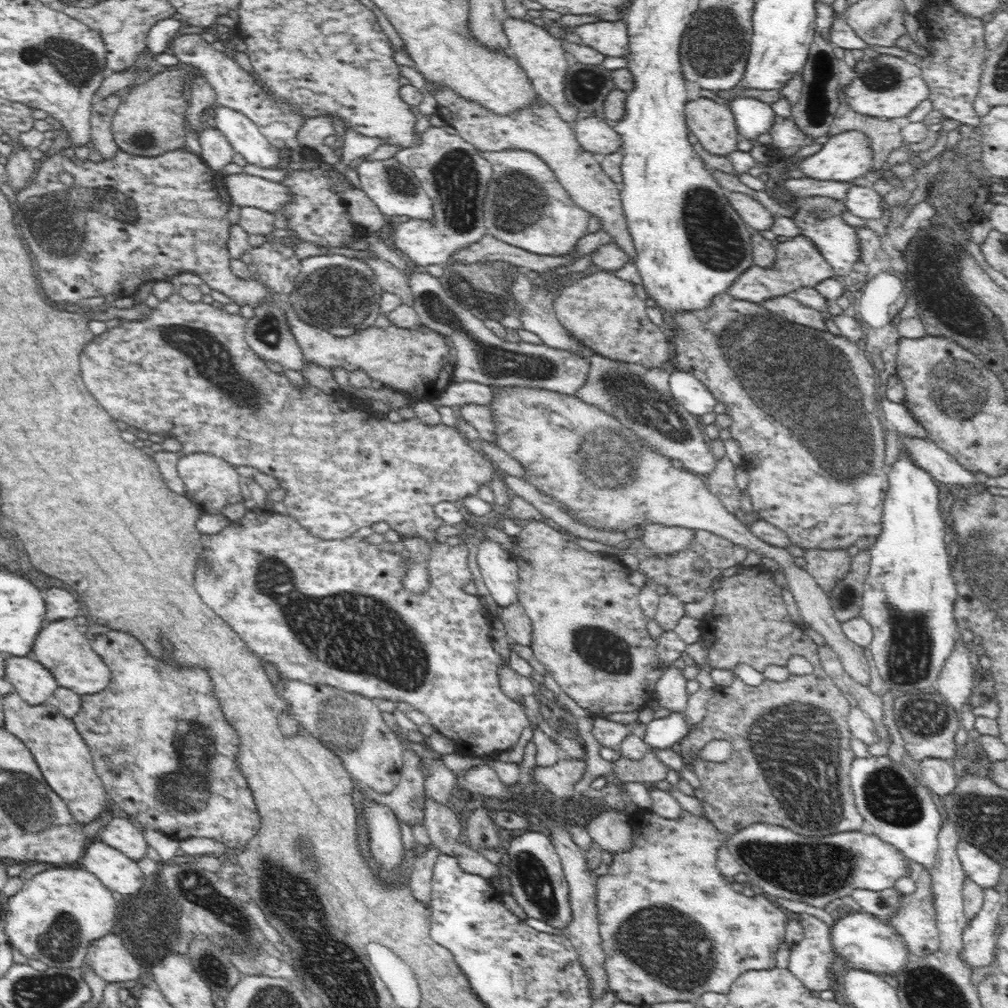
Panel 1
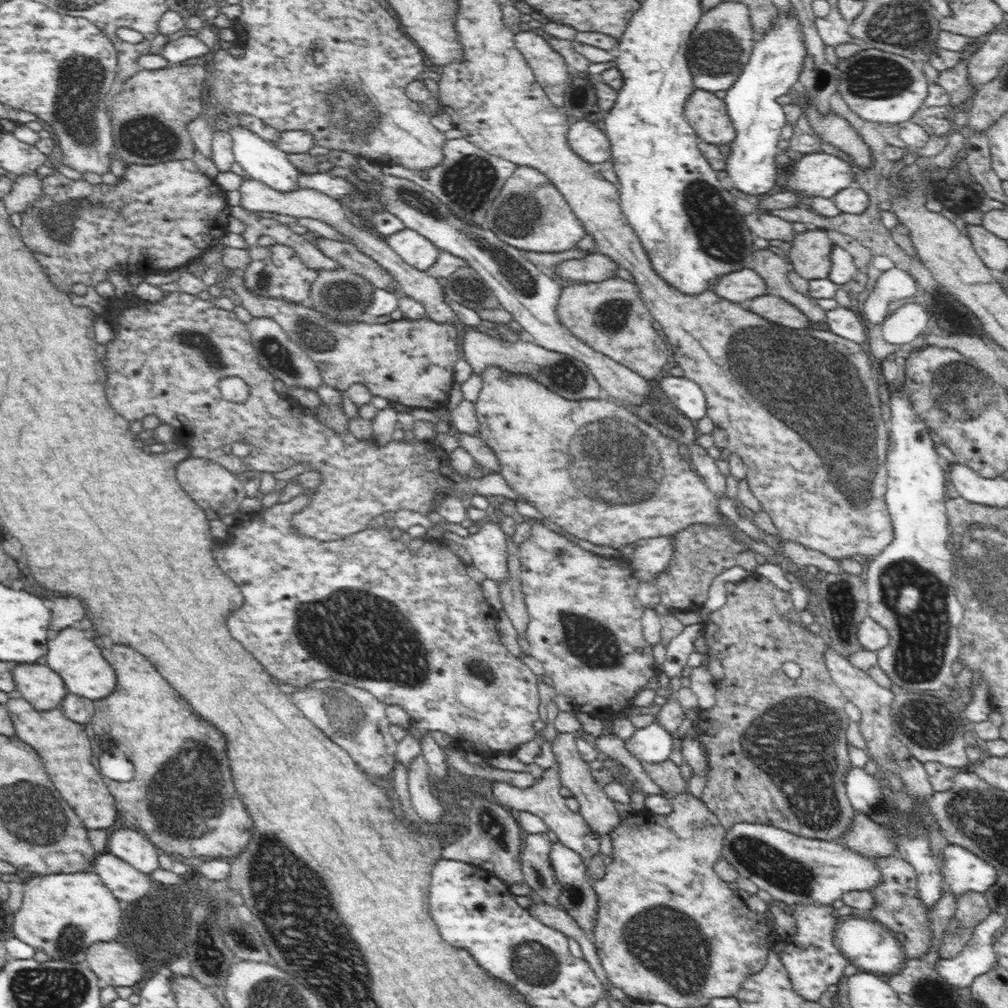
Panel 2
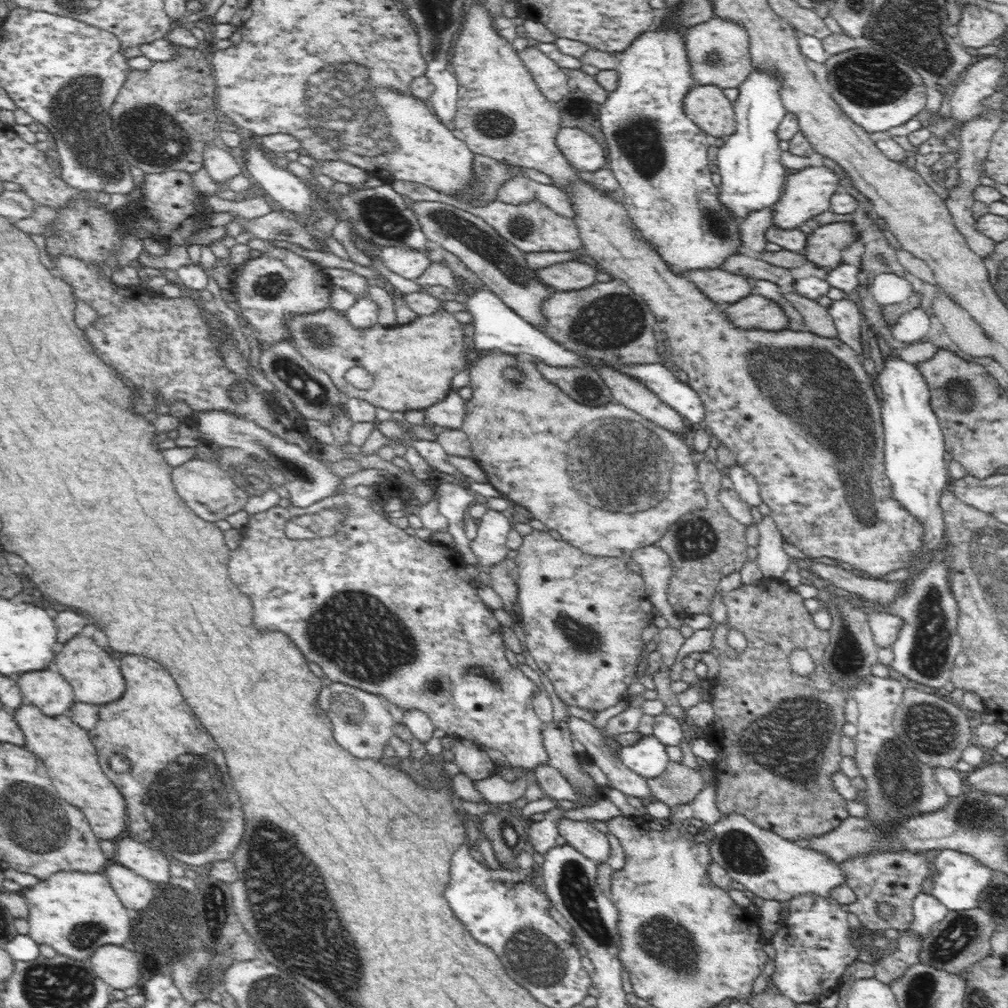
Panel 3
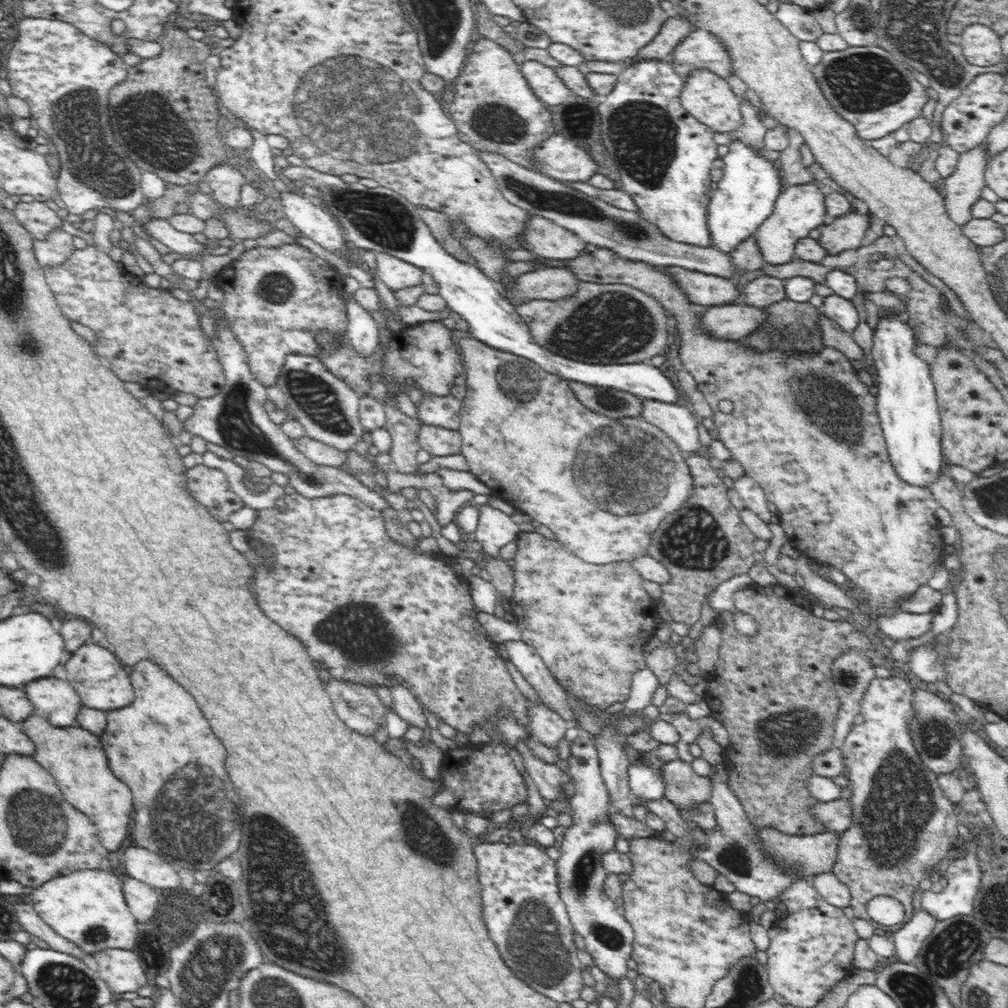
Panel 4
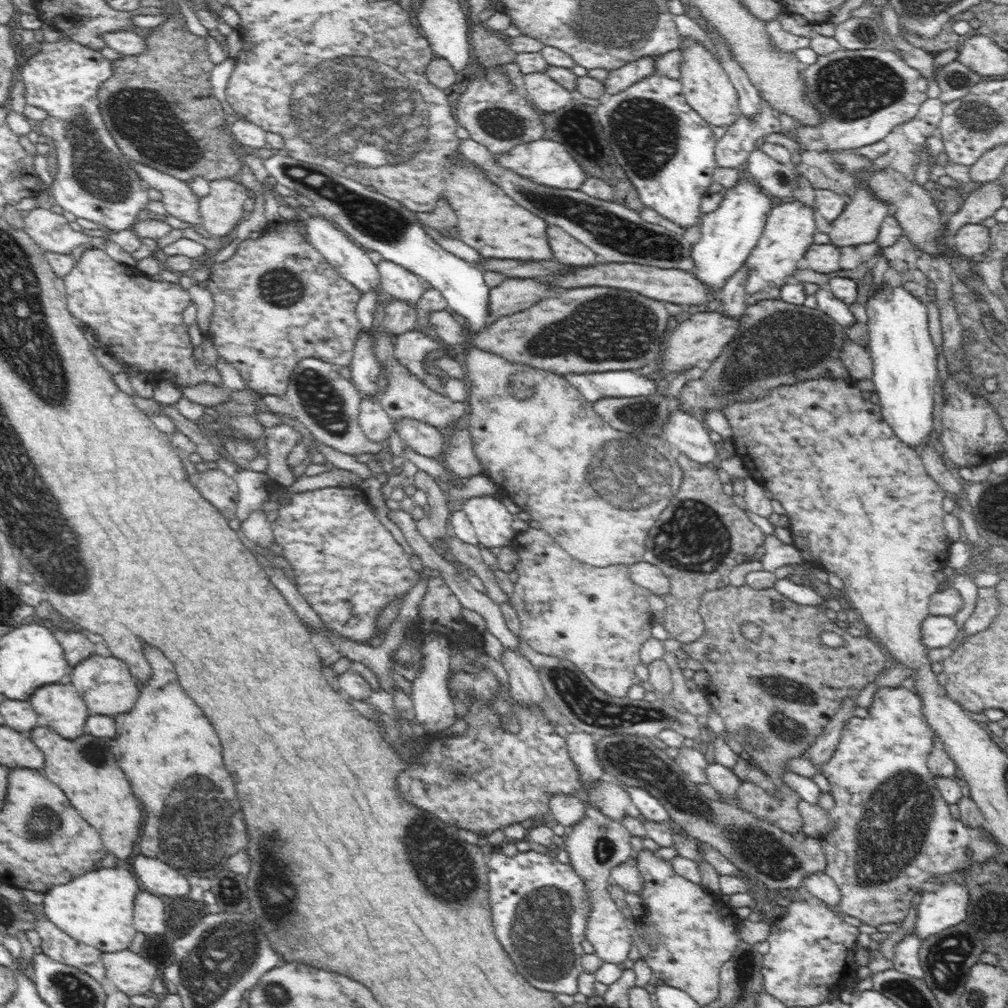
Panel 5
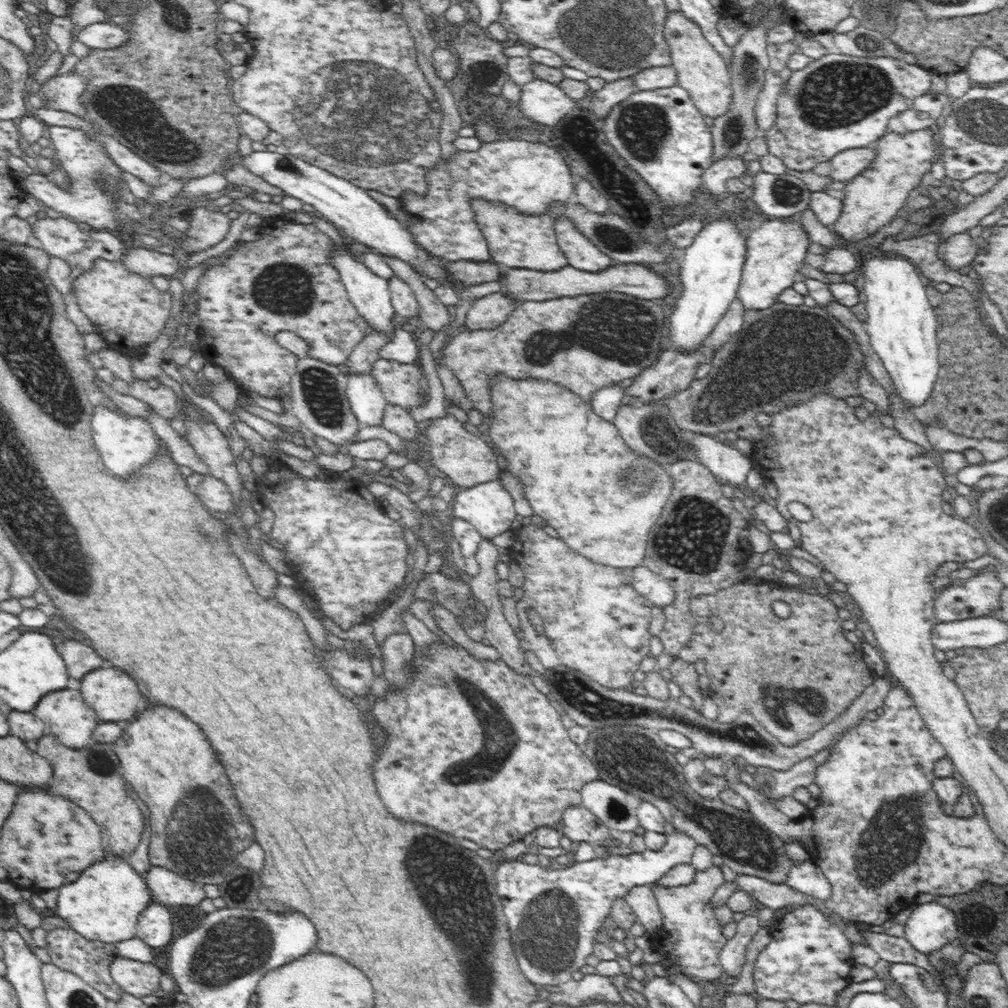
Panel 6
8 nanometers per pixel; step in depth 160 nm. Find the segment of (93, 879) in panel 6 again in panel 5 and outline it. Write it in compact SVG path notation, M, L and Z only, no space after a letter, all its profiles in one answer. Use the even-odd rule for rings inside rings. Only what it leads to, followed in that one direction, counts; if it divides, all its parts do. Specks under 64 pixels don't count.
M101 868L77 876L43 893L42 908L50 922L74 940L103 953L128 949L134 940L134 899L140 890L138 879L128 868Z

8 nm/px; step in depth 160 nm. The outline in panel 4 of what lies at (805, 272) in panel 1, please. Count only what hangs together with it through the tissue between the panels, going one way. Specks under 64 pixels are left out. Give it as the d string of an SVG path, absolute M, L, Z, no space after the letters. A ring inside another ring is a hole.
M852 210L832 224L820 226L820 239L817 242L828 255L840 254L844 250L857 250L862 247L862 239L870 228L872 217L870 214L863 216ZM666 267L662 271L671 276L694 304L710 307L726 305L742 295L742 289L738 285L720 276L680 267Z

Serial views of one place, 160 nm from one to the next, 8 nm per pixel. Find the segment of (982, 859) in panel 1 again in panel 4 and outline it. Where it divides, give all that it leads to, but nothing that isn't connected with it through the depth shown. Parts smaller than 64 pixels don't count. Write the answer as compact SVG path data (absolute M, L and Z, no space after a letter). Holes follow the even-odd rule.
M976 846L969 847L963 858L952 858L942 873L942 884L929 891L921 890L921 908L928 911L938 921L950 921L956 915L972 915L974 900L981 884L980 860Z

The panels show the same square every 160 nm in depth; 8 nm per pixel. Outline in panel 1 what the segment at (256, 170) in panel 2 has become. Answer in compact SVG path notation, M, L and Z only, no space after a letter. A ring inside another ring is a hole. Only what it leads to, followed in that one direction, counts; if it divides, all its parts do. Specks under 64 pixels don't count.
M222 105L215 112L216 128L228 139L236 153L239 152L248 163L258 167L279 168L279 149L266 140L254 122L242 112Z

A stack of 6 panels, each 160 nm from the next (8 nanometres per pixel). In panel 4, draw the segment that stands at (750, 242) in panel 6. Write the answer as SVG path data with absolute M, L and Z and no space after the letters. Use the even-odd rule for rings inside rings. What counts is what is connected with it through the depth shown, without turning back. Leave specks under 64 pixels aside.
M814 181L803 185L790 185L778 195L774 211L755 232L757 248L762 252L766 264L777 267L792 262L798 240L808 237L811 230L823 225L824 217L827 215L824 198L824 194ZM765 274L741 288L742 295L740 298L742 303L746 303L746 305L764 308L787 299L784 284L781 279Z

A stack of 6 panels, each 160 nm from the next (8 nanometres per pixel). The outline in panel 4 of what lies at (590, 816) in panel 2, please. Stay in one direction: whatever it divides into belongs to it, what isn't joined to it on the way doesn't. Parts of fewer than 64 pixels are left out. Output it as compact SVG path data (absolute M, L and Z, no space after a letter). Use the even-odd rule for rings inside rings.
M540 698L538 704L529 704L529 732L532 738L540 740L540 743L548 748L557 749L560 740L565 738L565 733L571 723L564 721L558 713L544 705Z

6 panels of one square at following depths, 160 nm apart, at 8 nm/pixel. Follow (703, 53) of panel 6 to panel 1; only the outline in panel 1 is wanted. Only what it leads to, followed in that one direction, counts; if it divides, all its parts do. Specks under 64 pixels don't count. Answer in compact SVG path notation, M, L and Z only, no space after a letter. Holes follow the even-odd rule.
M705 97L686 102L685 119L689 132L698 138L704 150L712 154L727 156L736 150L740 141L734 115L728 106Z

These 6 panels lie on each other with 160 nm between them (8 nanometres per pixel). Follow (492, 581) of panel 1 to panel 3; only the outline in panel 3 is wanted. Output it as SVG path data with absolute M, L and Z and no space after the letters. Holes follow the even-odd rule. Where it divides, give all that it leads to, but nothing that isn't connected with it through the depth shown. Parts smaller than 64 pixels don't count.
M487 509L480 518L477 536L471 540L470 548L481 566L489 568L506 559L508 547L506 536L512 529L506 516L499 511Z

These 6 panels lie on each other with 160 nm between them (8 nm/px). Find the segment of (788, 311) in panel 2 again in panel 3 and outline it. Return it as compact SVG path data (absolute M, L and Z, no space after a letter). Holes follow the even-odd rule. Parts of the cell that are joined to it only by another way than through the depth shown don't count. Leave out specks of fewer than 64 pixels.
M755 293L739 302L730 303L724 313L738 329L781 331L791 328L792 321L780 303Z

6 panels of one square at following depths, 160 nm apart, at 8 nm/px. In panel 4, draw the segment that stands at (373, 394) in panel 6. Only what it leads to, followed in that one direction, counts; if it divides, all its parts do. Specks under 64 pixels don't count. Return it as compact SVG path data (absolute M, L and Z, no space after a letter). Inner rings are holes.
M346 275L341 282L341 289L346 294L347 329L345 334L355 352L363 358L370 358L379 346L380 324L356 301L355 292L361 288L359 282Z

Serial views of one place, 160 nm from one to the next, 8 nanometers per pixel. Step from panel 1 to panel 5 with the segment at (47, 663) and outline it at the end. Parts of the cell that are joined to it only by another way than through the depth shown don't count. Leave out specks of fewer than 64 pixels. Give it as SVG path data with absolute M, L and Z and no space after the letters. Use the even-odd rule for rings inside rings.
M94 654L81 660L73 668L67 681L76 687L90 714L94 715L114 717L115 715L130 712L136 705L140 694L138 686L136 686L136 678L132 676L129 666L114 655L101 656Z

